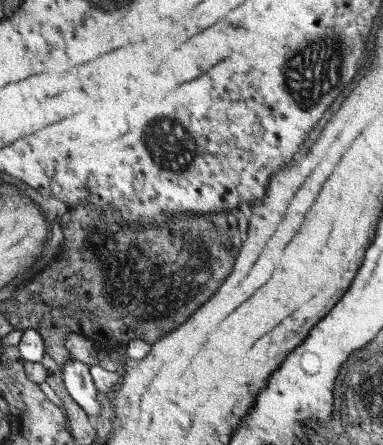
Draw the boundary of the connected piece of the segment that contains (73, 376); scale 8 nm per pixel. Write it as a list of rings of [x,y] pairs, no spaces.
[[[67,358],[62,365],[62,383],[65,391],[80,409],[92,418],[94,418],[101,409],[97,392],[91,381],[88,371],[89,367],[81,361],[73,358]]]

